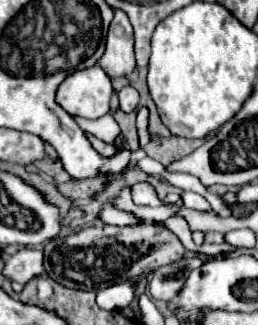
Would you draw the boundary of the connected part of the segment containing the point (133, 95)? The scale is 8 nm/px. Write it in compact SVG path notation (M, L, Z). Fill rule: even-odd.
M125 85L121 91L119 91L119 103L121 103L121 111L123 113L131 113L137 109L139 105L139 93L135 87L131 85Z

